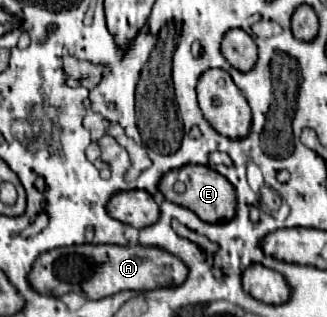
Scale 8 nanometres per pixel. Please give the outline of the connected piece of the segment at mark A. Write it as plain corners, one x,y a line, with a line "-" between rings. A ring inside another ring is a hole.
71,245
59,247
43,253
29,275
31,285
39,293
65,295
67,291
81,293
87,299
103,299
119,291
151,291
157,287
155,275
173,275
177,285
187,279
187,265
173,253
161,247
143,247
143,245

